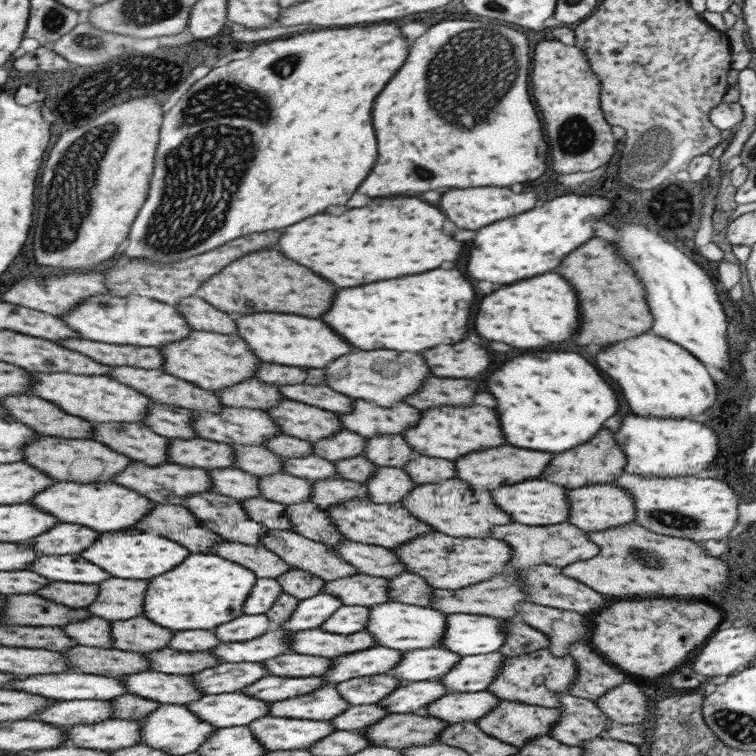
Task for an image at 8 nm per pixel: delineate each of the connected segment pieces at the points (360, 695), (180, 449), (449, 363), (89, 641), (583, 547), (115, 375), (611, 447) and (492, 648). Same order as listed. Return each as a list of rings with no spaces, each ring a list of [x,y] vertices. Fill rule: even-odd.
[[[383,673],[370,677],[348,678],[345,681],[335,683],[335,688],[341,698],[355,706],[376,704],[396,690],[400,684],[402,684],[402,681],[396,679],[393,675]]]
[[[168,438],[165,454],[168,462],[187,468],[209,469],[233,467],[234,450],[231,445],[195,438]]]
[[[467,340],[425,350],[423,358],[431,368],[431,374],[439,378],[475,378],[493,364],[493,356],[485,348]]]
[[[87,618],[61,626],[70,639],[77,645],[95,648],[112,648],[110,624],[101,618]]]
[[[567,521],[549,526],[525,526],[516,522],[494,525],[489,537],[509,545],[512,552],[509,566],[516,570],[540,564],[559,568],[572,562],[593,558],[598,553],[598,546],[588,539],[586,532]]]
[[[115,366],[109,368],[111,368],[110,374],[107,374],[107,376],[116,380],[115,382],[122,383],[123,386],[133,388],[135,392],[143,394],[145,398],[149,398],[152,402],[186,408],[190,411],[214,412],[215,414],[222,409],[223,404],[219,402],[219,398],[217,398],[215,394],[197,388],[197,386],[185,382],[183,379],[172,377],[161,369],[145,370],[143,368],[133,368],[129,366]]]
[[[603,428],[595,434],[595,438],[587,440],[581,446],[575,446],[563,454],[555,454],[543,473],[538,476],[539,480],[545,482],[555,482],[556,485],[571,489],[575,487],[585,487],[593,484],[608,484],[615,481],[625,466],[626,458],[618,444],[613,440],[611,430]]]
[[[450,614],[440,647],[459,655],[480,655],[501,651],[504,620],[480,614]]]

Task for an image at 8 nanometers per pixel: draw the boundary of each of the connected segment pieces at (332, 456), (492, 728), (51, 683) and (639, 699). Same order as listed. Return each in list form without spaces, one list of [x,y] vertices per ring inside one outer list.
[[[342,428],[330,436],[311,442],[311,455],[335,463],[341,459],[363,455],[365,441],[364,436]]]
[[[500,699],[499,702],[496,702],[496,707],[484,714],[479,720],[476,720],[475,724],[485,734],[517,748],[523,746],[532,738],[547,736],[559,717],[560,710],[558,708],[535,706]]]
[[[57,672],[55,674],[21,675],[17,682],[10,682],[11,690],[44,696],[54,701],[111,700],[126,693],[121,679],[94,674]]]
[[[624,681],[595,700],[606,717],[619,724],[638,725],[650,718],[647,695],[631,682]]]

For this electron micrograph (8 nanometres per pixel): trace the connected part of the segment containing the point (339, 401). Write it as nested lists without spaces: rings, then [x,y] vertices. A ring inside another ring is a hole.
[[[302,383],[281,385],[277,392],[284,399],[301,402],[309,406],[336,413],[347,414],[352,411],[351,399],[327,388],[326,385],[307,385]]]

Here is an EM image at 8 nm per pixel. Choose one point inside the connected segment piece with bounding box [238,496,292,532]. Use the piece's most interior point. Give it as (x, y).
(270, 514)

